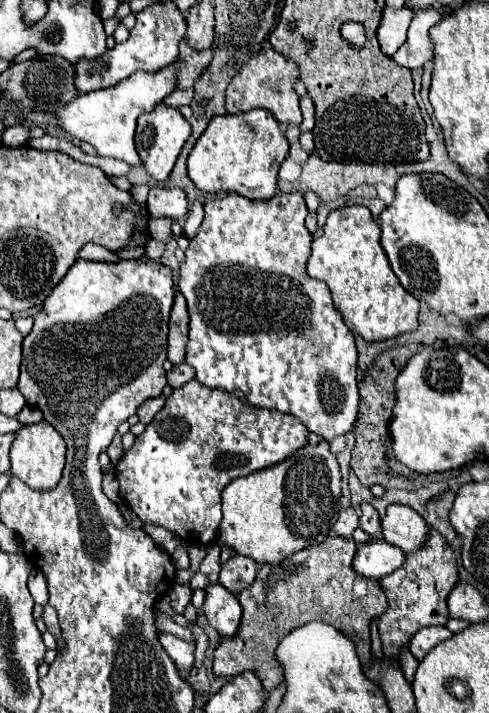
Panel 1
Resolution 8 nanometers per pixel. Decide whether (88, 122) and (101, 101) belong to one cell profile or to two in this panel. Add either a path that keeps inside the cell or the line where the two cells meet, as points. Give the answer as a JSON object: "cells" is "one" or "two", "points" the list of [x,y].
{"cells":"one","points":[[92,112]]}

